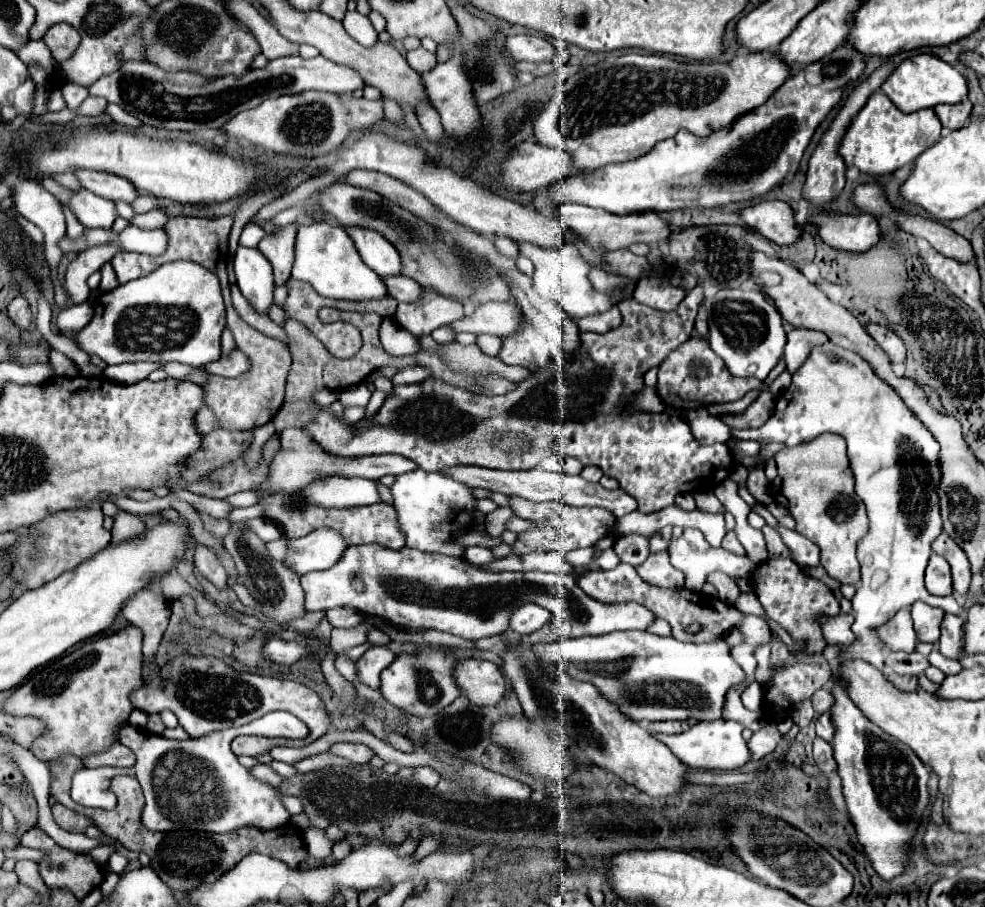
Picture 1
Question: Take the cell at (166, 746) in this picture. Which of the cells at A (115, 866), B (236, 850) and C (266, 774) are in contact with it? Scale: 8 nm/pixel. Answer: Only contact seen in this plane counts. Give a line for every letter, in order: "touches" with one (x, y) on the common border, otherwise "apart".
A: apart
B: touches (116, 801)
C: touches (260, 780)

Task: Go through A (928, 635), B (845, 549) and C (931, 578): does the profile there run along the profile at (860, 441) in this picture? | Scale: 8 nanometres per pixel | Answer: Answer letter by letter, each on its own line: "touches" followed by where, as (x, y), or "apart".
A: touches (928, 605)
B: touches (853, 488)
C: touches (926, 586)

